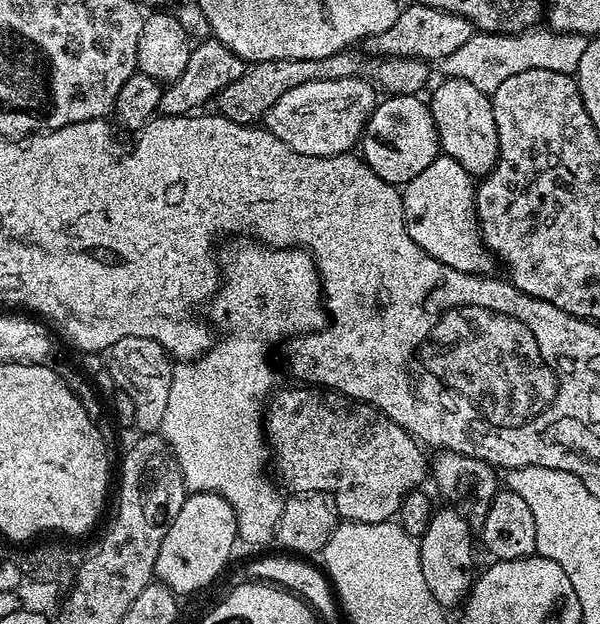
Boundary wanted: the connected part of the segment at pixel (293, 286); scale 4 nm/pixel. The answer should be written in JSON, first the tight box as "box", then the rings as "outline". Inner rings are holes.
{"box":[161,242,329,543],"outline":[[[250,242],[239,243],[224,255],[222,252],[221,282],[219,290],[210,300],[209,308],[210,322],[216,328],[219,326],[227,331],[227,336],[223,343],[216,342],[207,354],[200,355],[190,365],[179,365],[172,370],[169,405],[165,405],[161,434],[175,456],[188,492],[218,493],[225,501],[229,501],[235,511],[242,542],[271,543],[276,538],[278,518],[281,517],[285,499],[279,496],[280,488],[269,474],[269,448],[263,430],[265,400],[277,387],[275,371],[267,354],[274,343],[282,344],[292,333],[320,330],[328,322],[329,316],[321,298],[319,271],[306,251],[297,247]]]}

